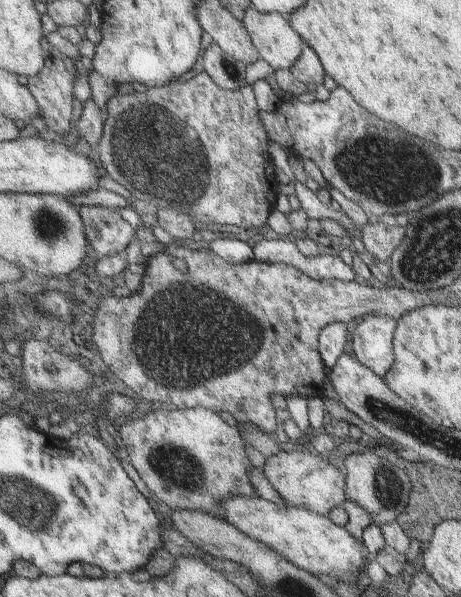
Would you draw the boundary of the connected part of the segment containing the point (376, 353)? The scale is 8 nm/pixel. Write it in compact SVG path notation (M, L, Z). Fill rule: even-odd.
M363 316L351 333L354 358L379 379L393 364L393 328L395 321L389 316Z

